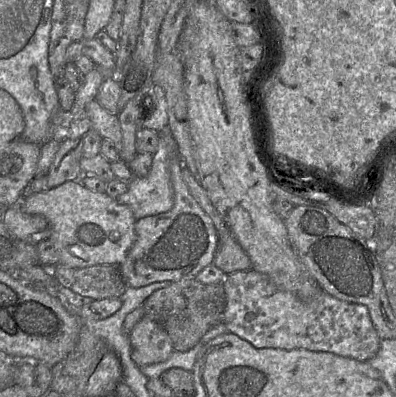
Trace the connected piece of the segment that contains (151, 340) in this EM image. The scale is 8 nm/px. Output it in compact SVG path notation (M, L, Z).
M147 317L135 324L129 338L131 358L138 367L163 362L174 350L166 330Z

